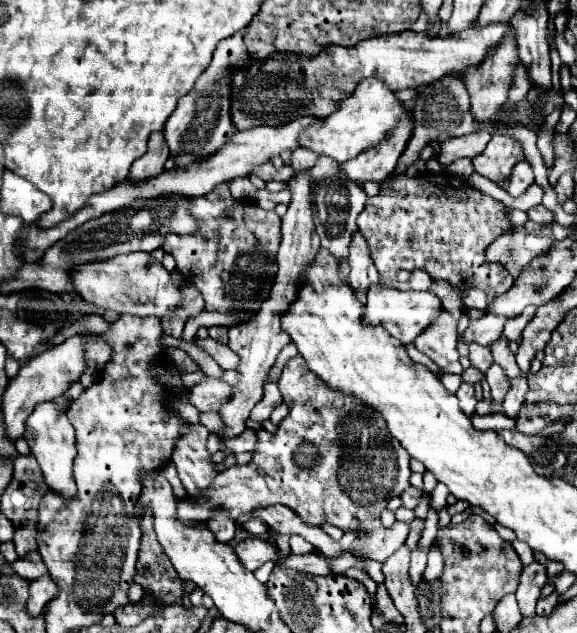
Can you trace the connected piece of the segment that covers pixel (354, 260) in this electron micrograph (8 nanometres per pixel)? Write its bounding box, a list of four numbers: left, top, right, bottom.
[348,232,380,304]

